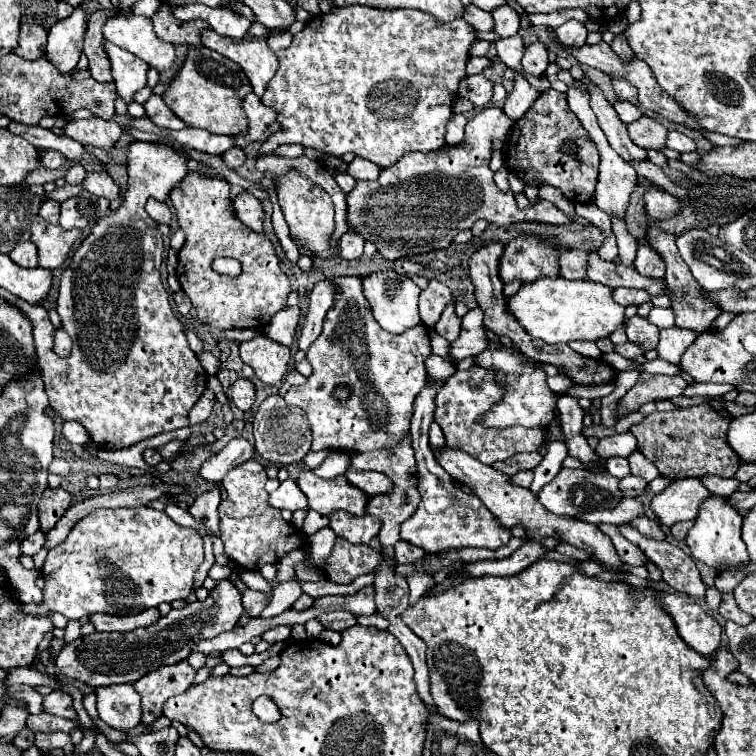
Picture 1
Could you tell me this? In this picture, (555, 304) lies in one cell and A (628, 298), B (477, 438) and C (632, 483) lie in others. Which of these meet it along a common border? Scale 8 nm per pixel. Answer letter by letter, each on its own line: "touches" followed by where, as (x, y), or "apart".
A: touches (615, 301)
B: apart
C: apart

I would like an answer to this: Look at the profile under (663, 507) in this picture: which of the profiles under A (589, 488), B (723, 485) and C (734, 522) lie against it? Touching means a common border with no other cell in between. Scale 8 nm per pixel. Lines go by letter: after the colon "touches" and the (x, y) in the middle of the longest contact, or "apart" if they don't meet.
A: apart
B: touches (704, 486)
C: touches (699, 507)

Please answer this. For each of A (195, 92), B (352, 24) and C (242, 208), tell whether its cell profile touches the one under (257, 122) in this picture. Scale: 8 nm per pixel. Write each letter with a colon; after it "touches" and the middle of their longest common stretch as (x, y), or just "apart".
A: touches (244, 113)
B: touches (269, 108)
C: apart

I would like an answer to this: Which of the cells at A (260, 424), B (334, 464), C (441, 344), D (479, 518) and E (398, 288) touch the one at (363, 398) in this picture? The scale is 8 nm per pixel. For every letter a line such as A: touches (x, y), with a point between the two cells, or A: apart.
A: touches (304, 415)
B: touches (341, 451)
C: touches (429, 341)
D: touches (412, 406)
E: touches (377, 320)

